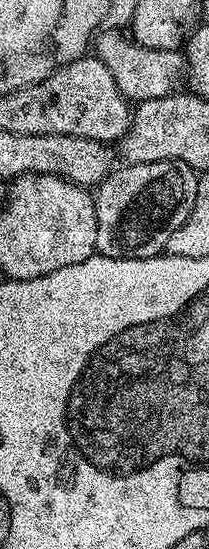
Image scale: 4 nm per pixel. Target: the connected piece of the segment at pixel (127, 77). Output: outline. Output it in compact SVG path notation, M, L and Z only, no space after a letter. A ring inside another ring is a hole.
M100 32L94 38L93 53L101 59L101 63L105 63L105 67L109 67L113 79L117 79L117 87L127 96L128 101L138 103L149 99L161 99L180 88L185 77L185 57L182 52L174 49L157 51L153 47L143 47L126 32L106 32Z

